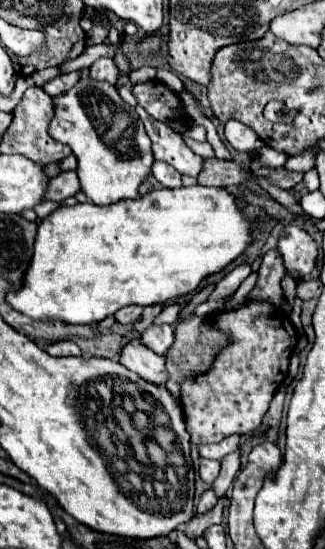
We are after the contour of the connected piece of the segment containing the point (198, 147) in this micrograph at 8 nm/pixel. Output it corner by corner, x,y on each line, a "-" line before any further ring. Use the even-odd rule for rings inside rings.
185,138
185,144
187,144
195,154
199,154
199,156
203,156
203,158
213,158
213,156
215,156
215,154
213,154
213,148
209,148
207,142
197,142
197,140
193,140
193,138

